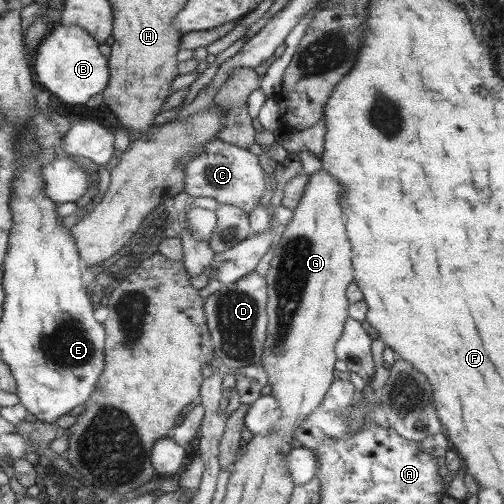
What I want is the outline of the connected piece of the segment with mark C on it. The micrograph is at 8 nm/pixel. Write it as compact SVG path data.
M219 138L207 142L205 149L199 155L187 161L183 172L182 180L189 199L211 197L219 206L228 204L247 214L259 203L265 189L264 177L257 156L247 149L227 144Z

